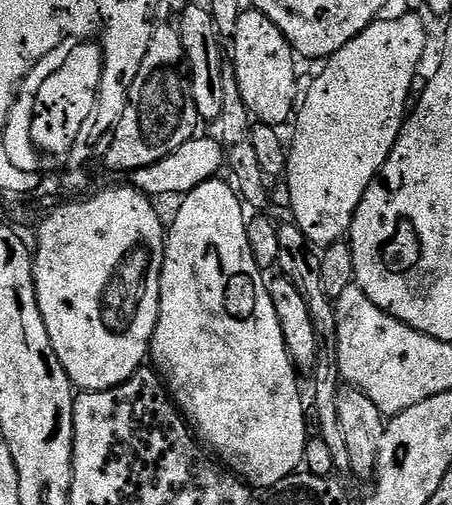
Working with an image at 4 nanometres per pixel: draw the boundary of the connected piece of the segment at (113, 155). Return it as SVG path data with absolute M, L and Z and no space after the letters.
M159 22L152 33L148 53L144 53L140 73L136 73L136 81L130 90L130 104L112 132L114 140L106 151L106 163L112 170L129 173L152 165L168 157L173 152L170 147L176 150L195 137L200 118L190 99L190 87L187 87L186 79L181 79L183 52L179 28Z

